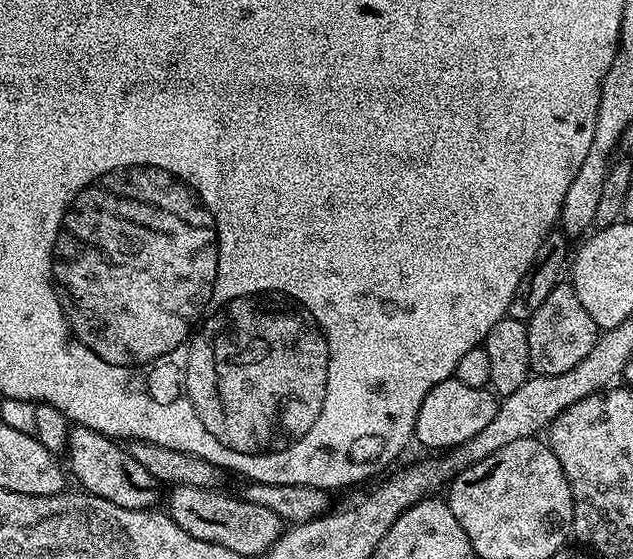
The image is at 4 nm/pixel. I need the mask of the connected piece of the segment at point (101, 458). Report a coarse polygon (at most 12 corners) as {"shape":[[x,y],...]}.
{"shape":[[72,425],[65,451],[86,493],[155,510],[161,484],[116,439]]}

